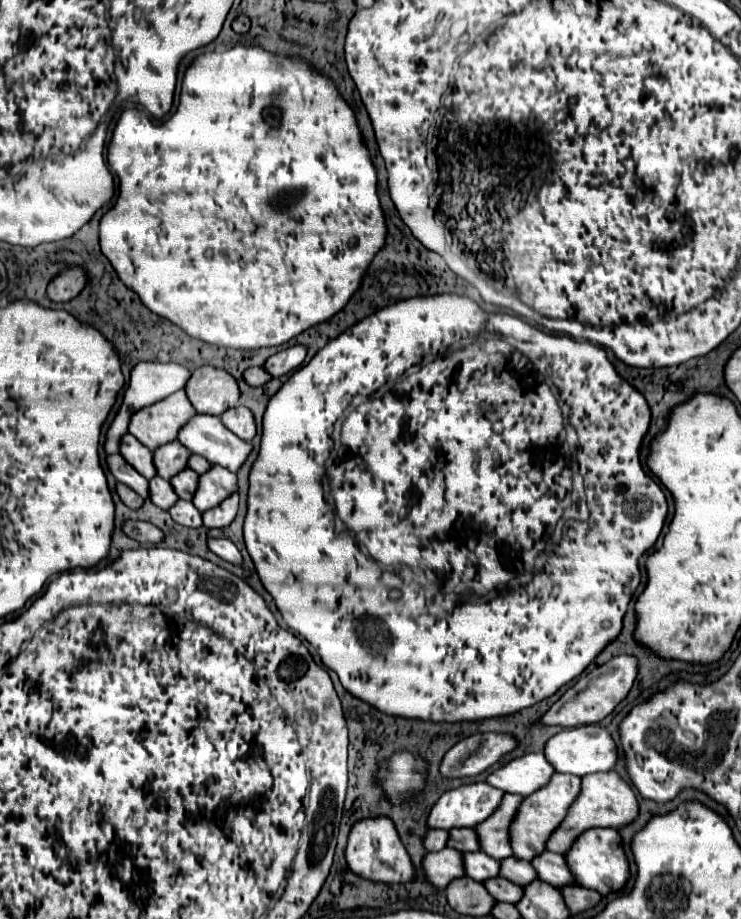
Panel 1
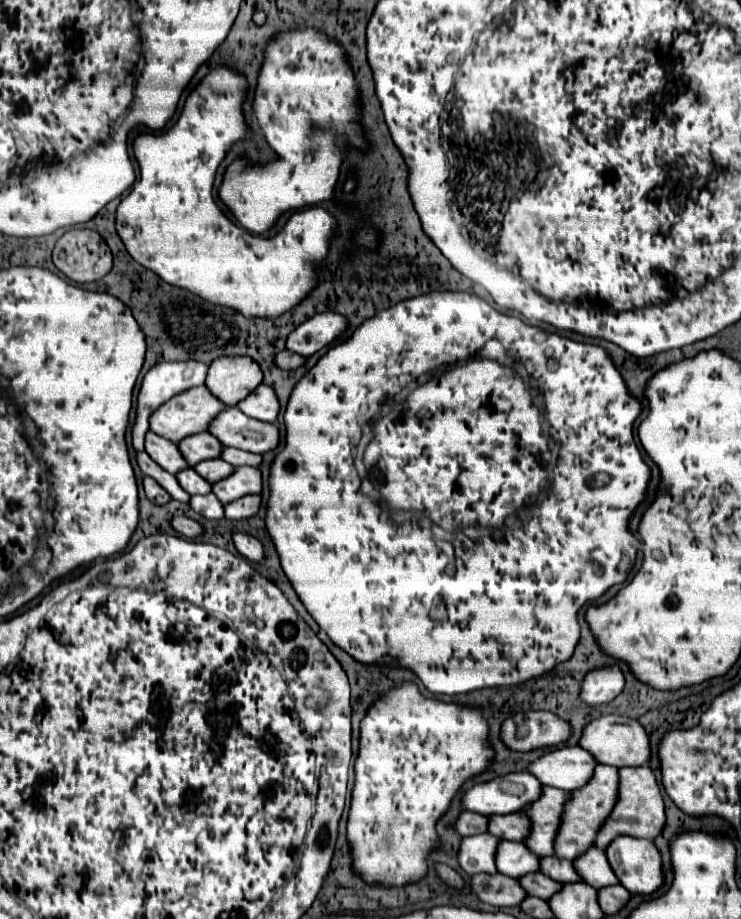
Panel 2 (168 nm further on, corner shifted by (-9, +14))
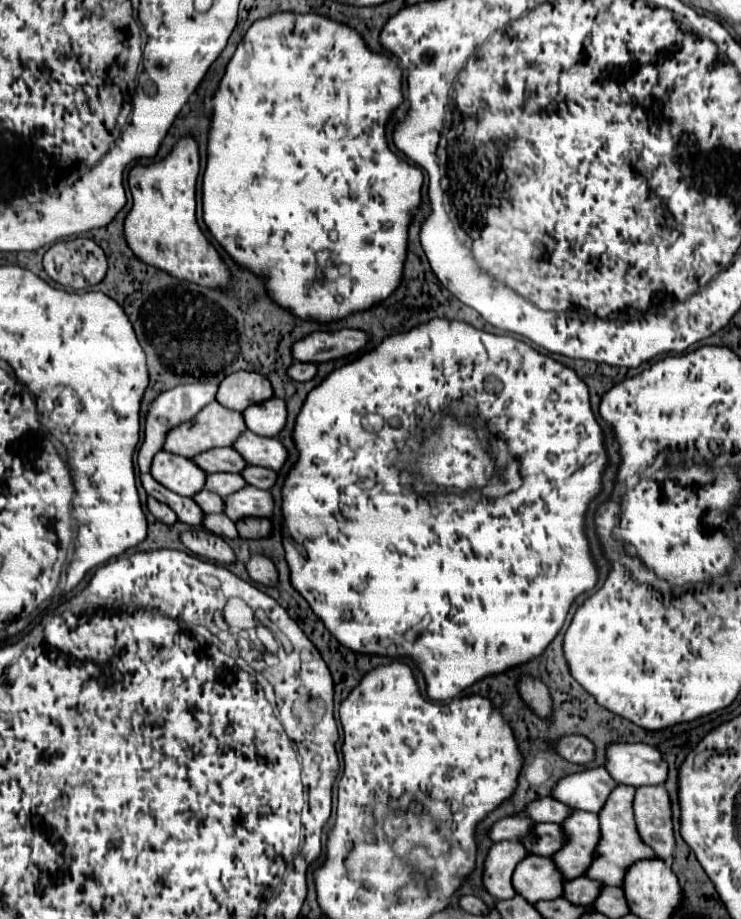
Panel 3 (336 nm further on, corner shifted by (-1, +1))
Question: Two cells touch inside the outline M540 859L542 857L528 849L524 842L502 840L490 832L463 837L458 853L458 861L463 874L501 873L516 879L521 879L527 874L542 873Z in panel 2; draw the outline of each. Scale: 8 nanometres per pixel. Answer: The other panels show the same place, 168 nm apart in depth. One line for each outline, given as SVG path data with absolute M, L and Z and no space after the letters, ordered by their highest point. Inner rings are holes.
M490 832L463 837L458 853L463 874L498 874L496 851L500 842L502 839Z
M502 840L496 851L498 873L521 879L527 874L542 873L541 856L528 849L524 842Z

